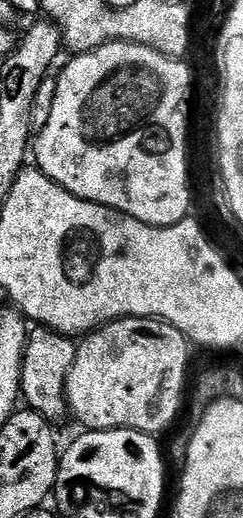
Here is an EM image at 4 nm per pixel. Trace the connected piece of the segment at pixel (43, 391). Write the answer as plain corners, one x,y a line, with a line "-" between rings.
38,326
30,330
29,340
25,342
25,352
23,353
23,369
21,370
21,399
26,403
28,410
37,411
50,424
57,425
64,415
70,414
69,402
65,396
65,386
67,377
71,373
71,365
75,365
77,356
77,343
70,336
58,335
49,330
48,327

